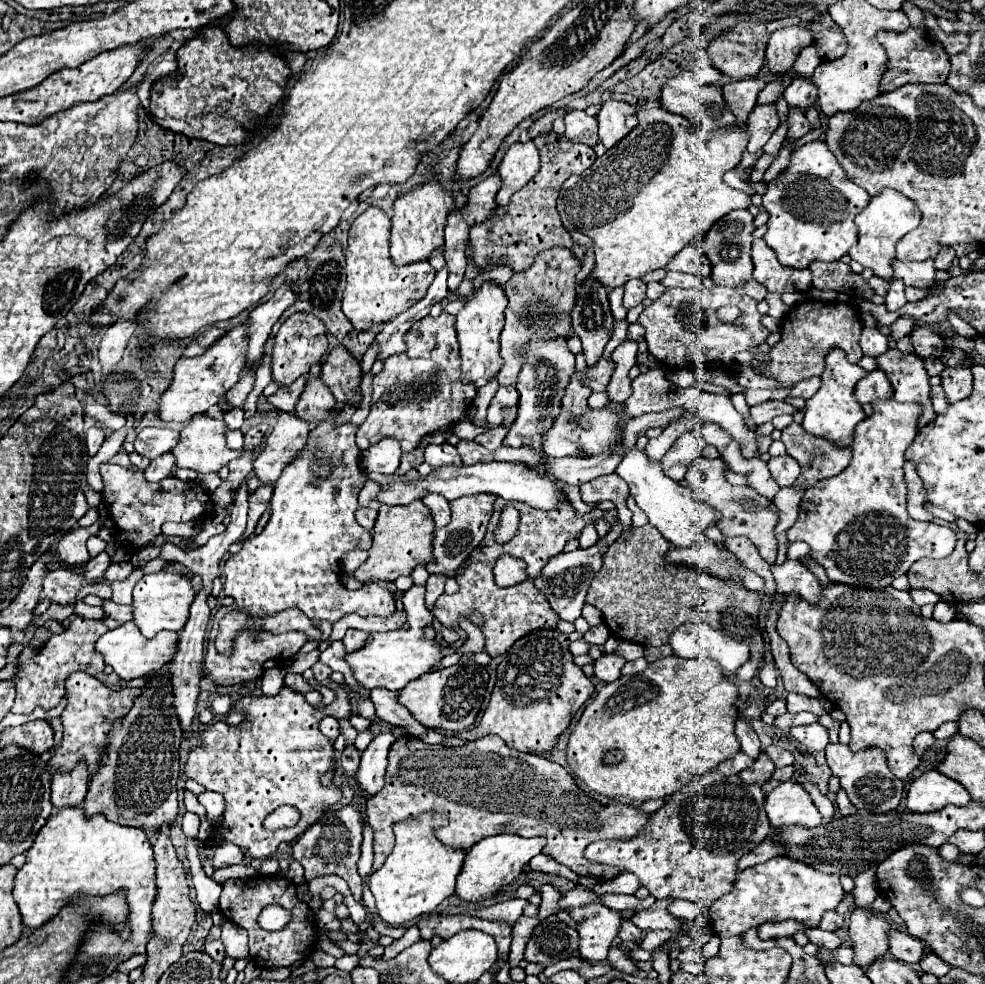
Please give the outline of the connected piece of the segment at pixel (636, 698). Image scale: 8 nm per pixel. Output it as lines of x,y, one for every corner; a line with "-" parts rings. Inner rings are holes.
666,656
660,658
656,662
652,662
644,672
634,674
634,676
622,676
620,680
602,686
602,690
596,694
596,698
584,708
580,720
576,722
572,734
570,734
570,742
568,742
568,764
574,772
576,778
580,778
588,788
592,788
598,794
604,794
608,798
628,798
636,804
642,804
646,800
652,798
664,798
664,796
672,796
676,790
680,790
682,786
690,784
696,776
702,776
710,770
714,770
722,760
728,760
730,756
734,756
736,752
740,752
740,740
734,734
734,722
738,718
738,688
734,682
730,682
722,670
720,664
716,660
684,660
678,656

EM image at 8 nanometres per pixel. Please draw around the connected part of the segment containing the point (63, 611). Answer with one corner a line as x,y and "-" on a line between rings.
52,603
45,613
38,618
33,619
31,623
34,623
34,625
39,628
50,619
56,619
60,622
63,622
65,619
68,619
73,612
74,605
62,606
60,604

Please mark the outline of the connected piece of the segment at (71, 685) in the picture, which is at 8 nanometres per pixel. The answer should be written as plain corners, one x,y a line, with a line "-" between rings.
76,672
68,676
66,680
66,708
62,712
62,722
64,722
64,736
58,746
52,748
52,758
48,760
48,772
72,772
76,764
86,762
90,778
100,766
102,754
108,746
108,732
112,730
116,720
122,720
124,714
130,712
132,702
136,696
140,696
140,688
122,688
118,692
108,690
100,680
86,672

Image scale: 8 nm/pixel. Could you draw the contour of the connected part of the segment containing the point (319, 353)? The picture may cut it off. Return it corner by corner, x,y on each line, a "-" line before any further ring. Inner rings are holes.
296,312
292,314
278,330
274,338
274,350
272,350
272,380
280,386
292,384
296,378
310,372
310,368
324,360
328,354
328,340
326,340
326,328
322,320
318,320
314,314
308,312

